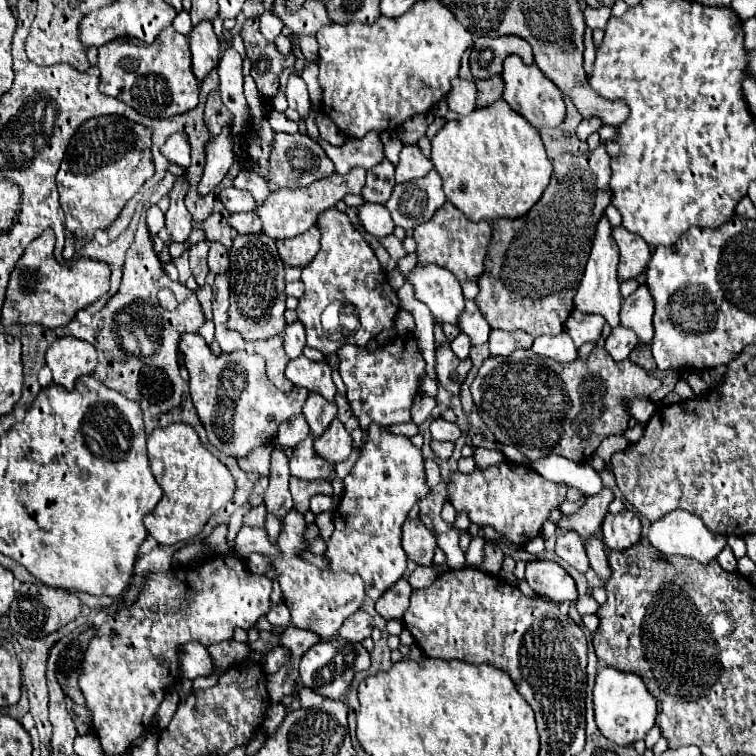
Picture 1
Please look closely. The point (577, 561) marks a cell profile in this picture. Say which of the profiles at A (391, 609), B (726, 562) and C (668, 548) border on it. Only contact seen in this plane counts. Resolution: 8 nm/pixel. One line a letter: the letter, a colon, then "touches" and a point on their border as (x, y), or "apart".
A: apart
B: apart
C: apart

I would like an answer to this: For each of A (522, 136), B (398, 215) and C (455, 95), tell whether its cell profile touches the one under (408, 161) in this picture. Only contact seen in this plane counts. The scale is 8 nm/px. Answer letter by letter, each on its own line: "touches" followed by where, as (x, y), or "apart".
A: touches (432, 163)
B: touches (414, 179)
C: apart

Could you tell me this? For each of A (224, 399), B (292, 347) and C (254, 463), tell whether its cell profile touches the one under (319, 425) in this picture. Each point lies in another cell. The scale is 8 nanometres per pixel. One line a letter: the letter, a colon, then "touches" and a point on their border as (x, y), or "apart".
A: touches (303, 403)
B: apart
C: apart

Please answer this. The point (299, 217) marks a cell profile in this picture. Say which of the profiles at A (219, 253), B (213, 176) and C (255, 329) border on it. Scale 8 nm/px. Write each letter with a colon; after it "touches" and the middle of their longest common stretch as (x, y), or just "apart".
A: apart
B: apart
C: touches (268, 235)

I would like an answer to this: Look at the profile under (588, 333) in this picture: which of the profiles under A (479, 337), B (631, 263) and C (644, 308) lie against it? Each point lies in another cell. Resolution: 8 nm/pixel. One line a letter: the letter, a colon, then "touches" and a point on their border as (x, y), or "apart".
A: apart
B: apart
C: apart

